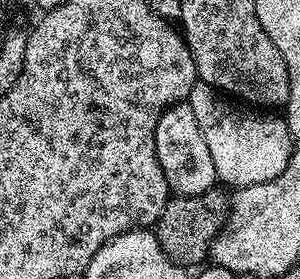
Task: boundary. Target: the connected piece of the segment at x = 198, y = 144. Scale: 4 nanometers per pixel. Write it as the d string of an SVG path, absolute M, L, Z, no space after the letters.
M188 104L172 105L164 112L162 119L158 119L154 147L158 163L166 175L166 183L173 194L182 197L198 195L217 184L214 159L210 159L206 139L202 139L202 127L198 127L198 119L194 119L194 111L190 111Z

